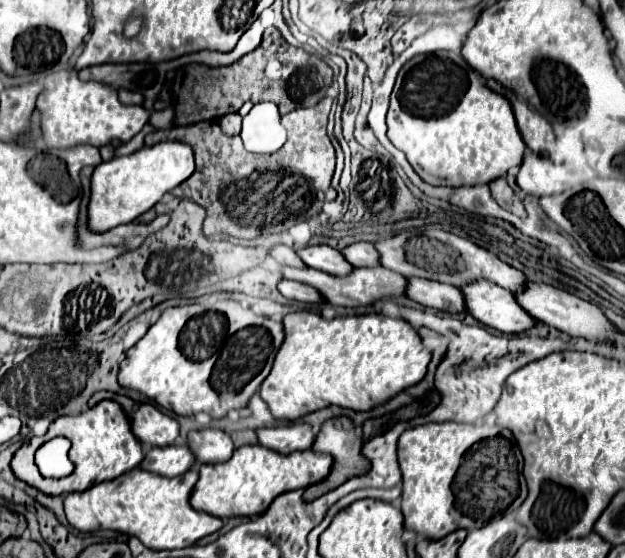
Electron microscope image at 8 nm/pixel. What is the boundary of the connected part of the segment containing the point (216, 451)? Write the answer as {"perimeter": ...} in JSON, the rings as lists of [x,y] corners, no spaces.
{"perimeter":[[[203,428],[189,432],[189,444],[191,450],[195,450],[195,456],[199,458],[199,464],[225,462],[235,452],[233,438],[217,428]]]}

